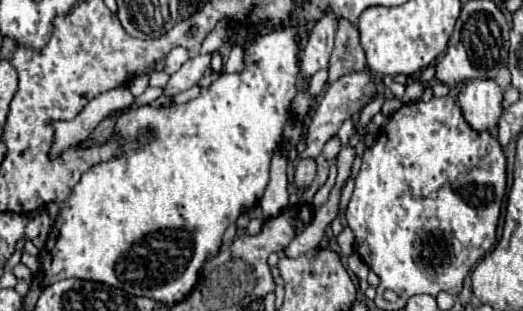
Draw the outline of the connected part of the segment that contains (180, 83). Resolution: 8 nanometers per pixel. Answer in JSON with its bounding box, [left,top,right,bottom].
[163,55,211,97]

